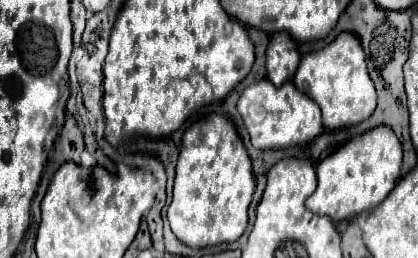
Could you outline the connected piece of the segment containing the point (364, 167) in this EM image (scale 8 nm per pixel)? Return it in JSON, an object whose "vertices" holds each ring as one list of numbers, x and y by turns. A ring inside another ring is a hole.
{"vertices":[[375,127,359,139,349,141,317,165,317,189,307,199,307,209,325,215,333,223,357,217,377,207,395,187,401,167,401,141,389,127]]}

